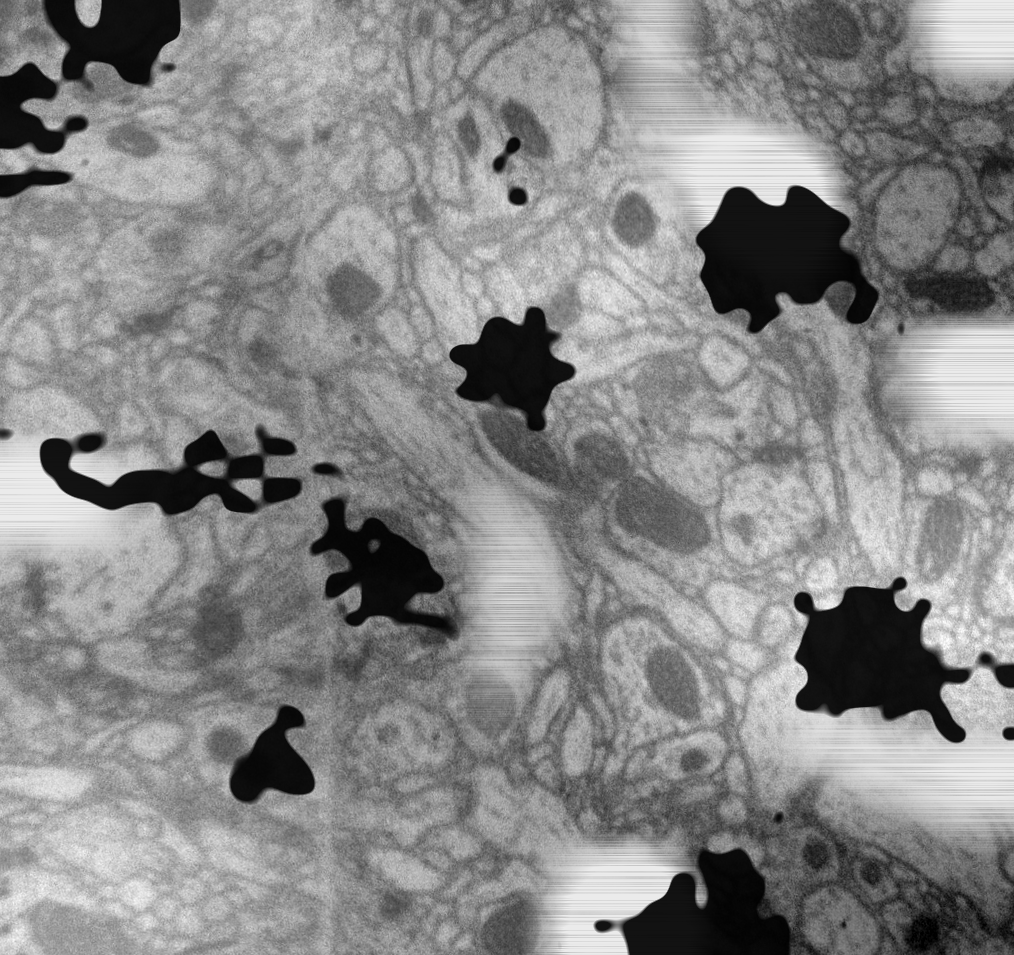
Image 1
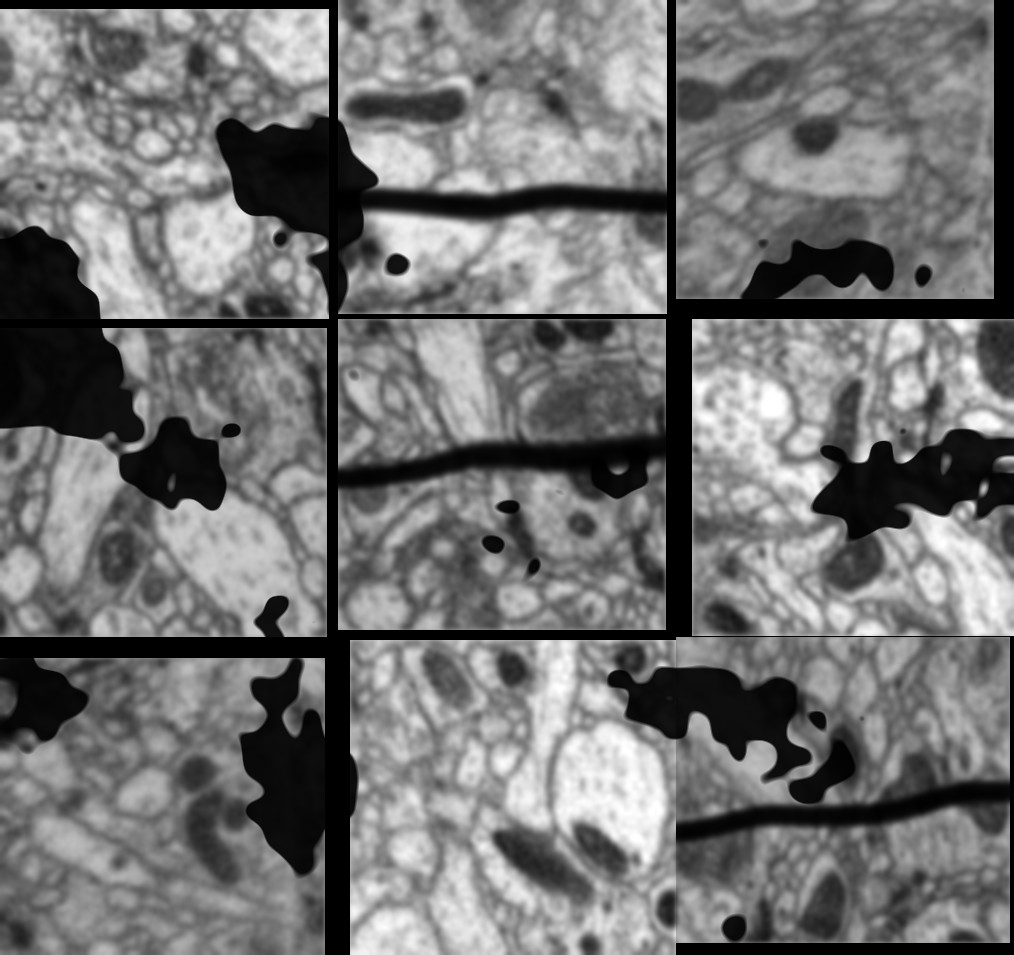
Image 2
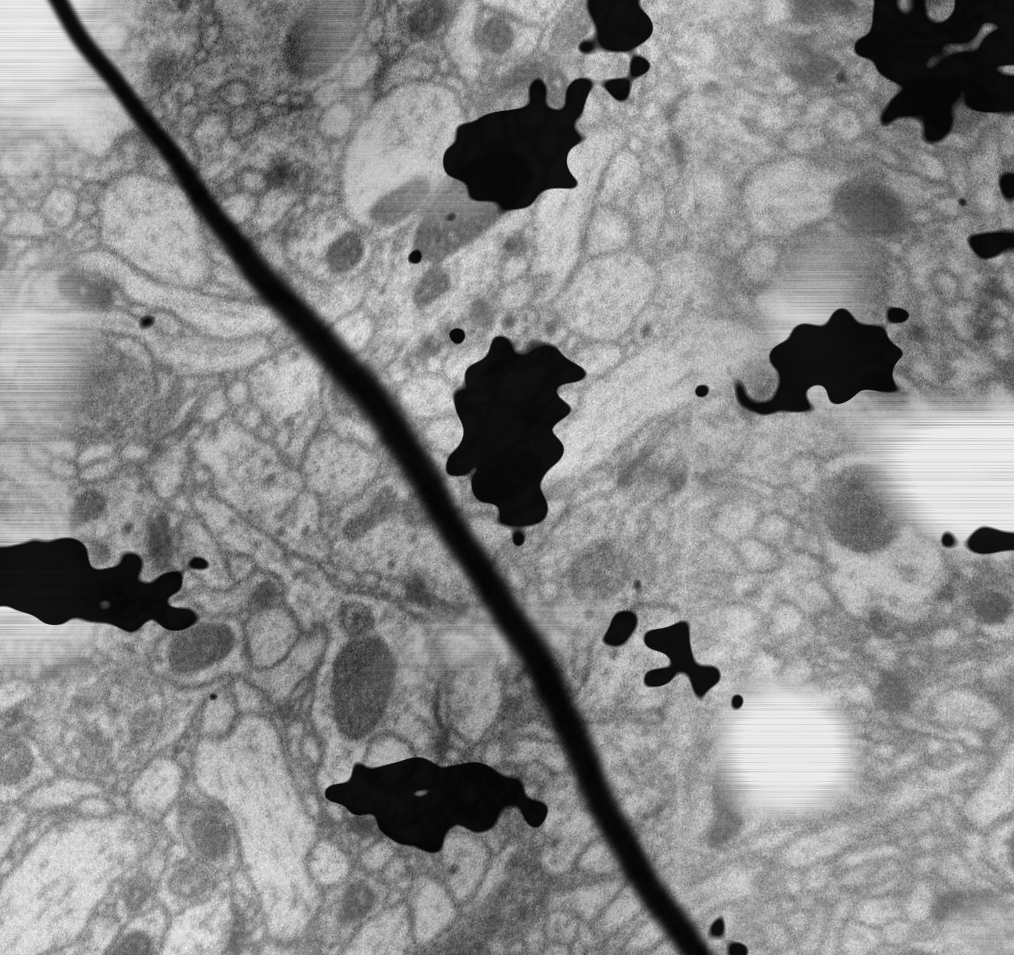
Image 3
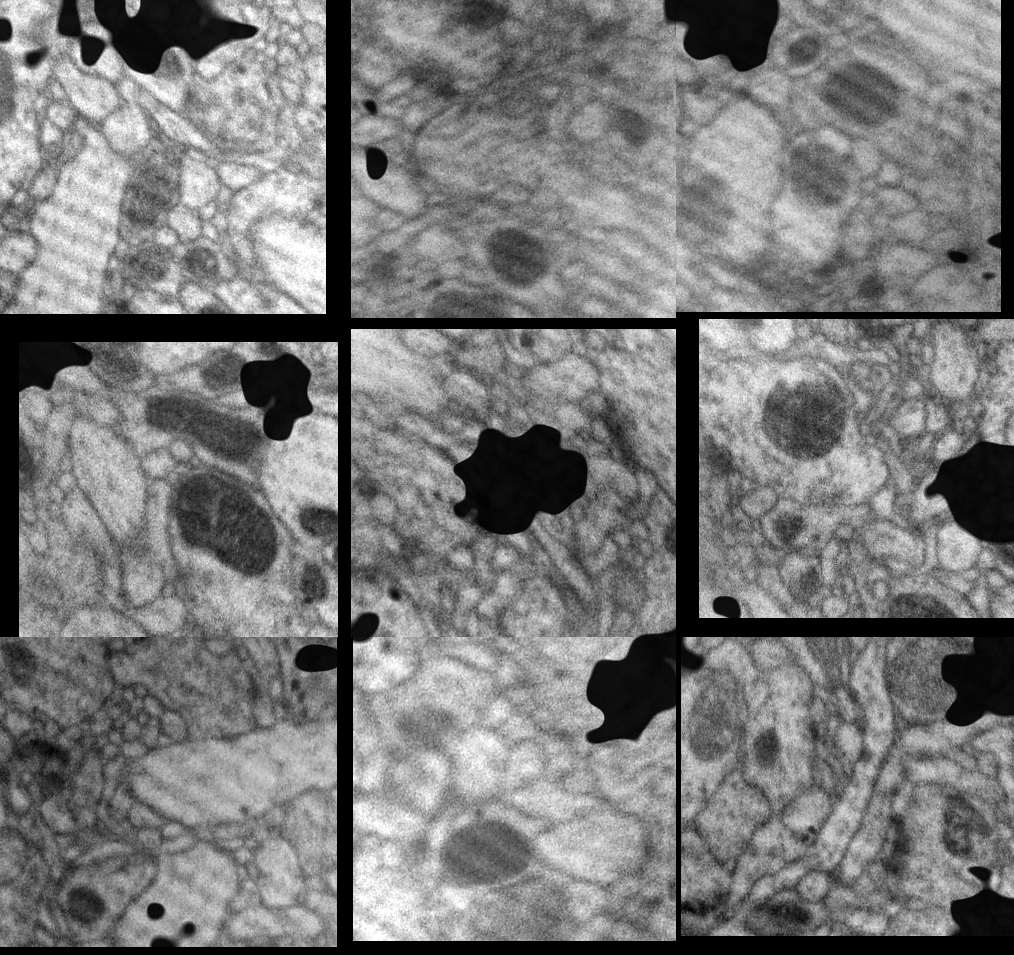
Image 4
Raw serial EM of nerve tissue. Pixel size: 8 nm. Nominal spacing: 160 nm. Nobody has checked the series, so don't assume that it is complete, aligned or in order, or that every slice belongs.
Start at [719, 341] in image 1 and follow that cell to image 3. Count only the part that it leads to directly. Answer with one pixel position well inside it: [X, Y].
[286, 383]

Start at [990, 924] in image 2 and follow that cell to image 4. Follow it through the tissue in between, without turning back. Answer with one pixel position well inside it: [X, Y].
[95, 97]

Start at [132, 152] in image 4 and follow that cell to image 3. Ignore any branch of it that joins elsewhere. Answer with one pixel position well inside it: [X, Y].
[217, 713]

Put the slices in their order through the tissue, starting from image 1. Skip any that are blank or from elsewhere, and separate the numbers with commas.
1, 2, 3, 4

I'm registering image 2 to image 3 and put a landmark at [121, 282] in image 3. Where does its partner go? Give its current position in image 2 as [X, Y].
[545, 331]

